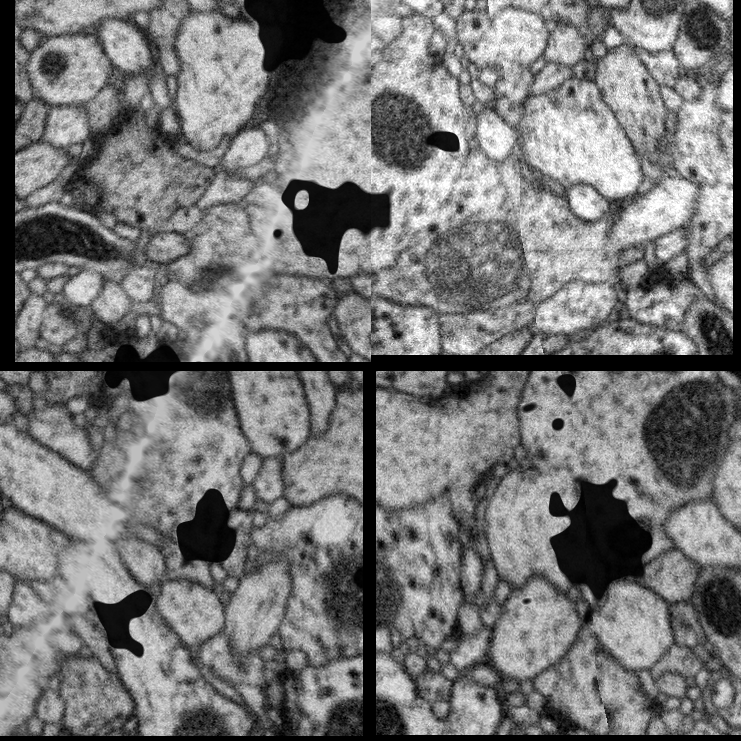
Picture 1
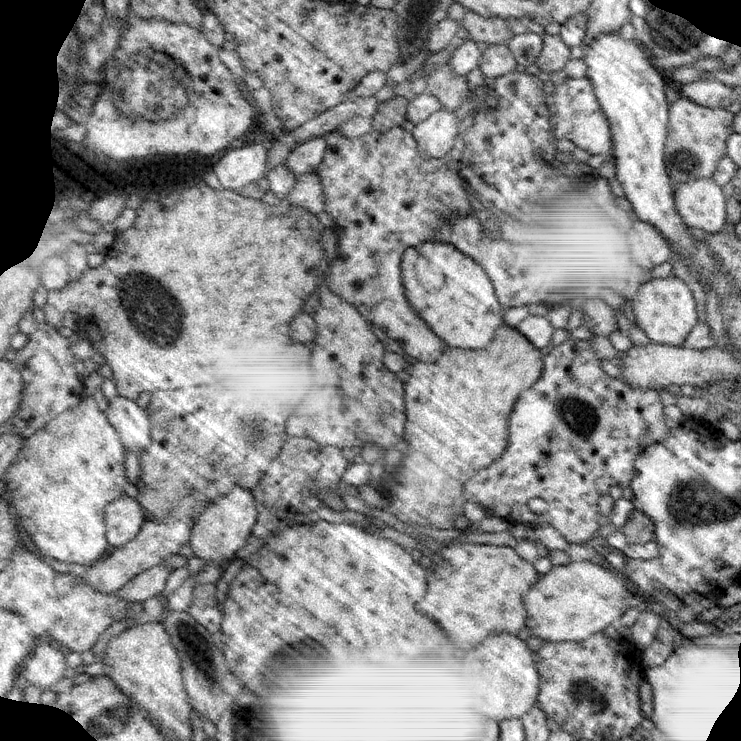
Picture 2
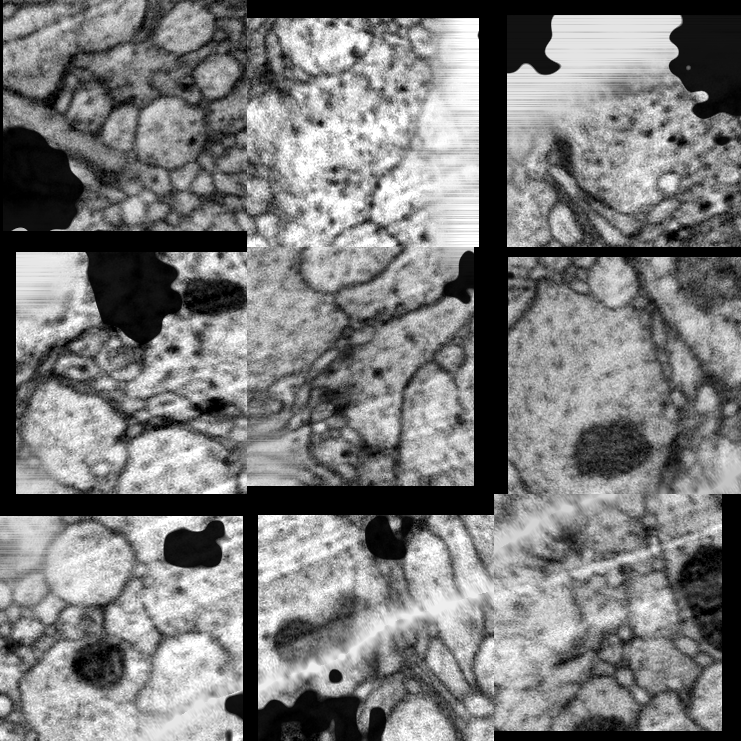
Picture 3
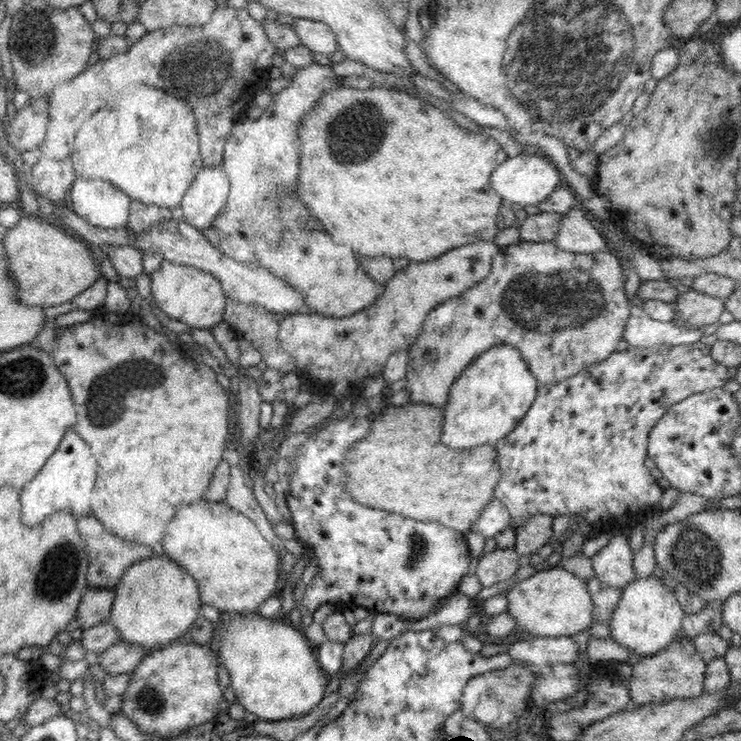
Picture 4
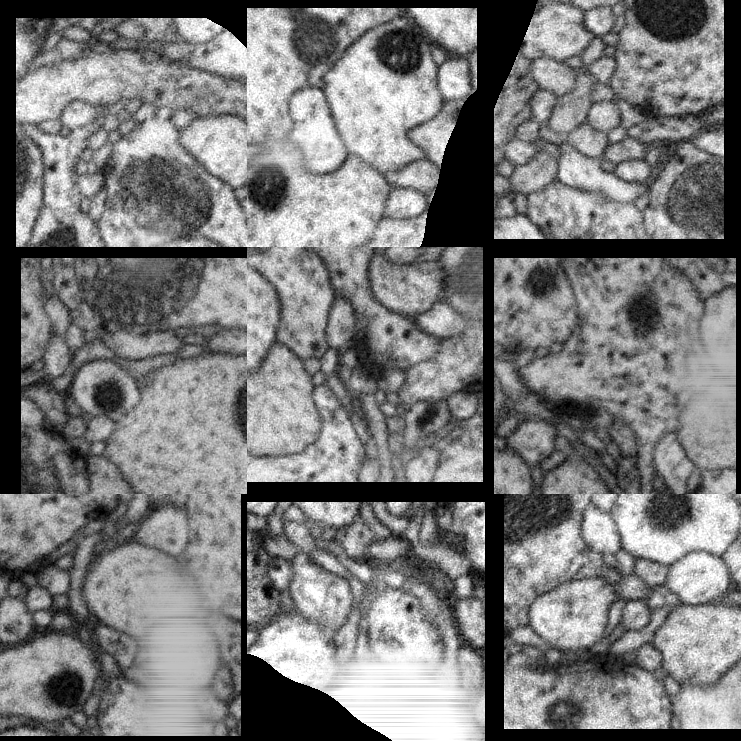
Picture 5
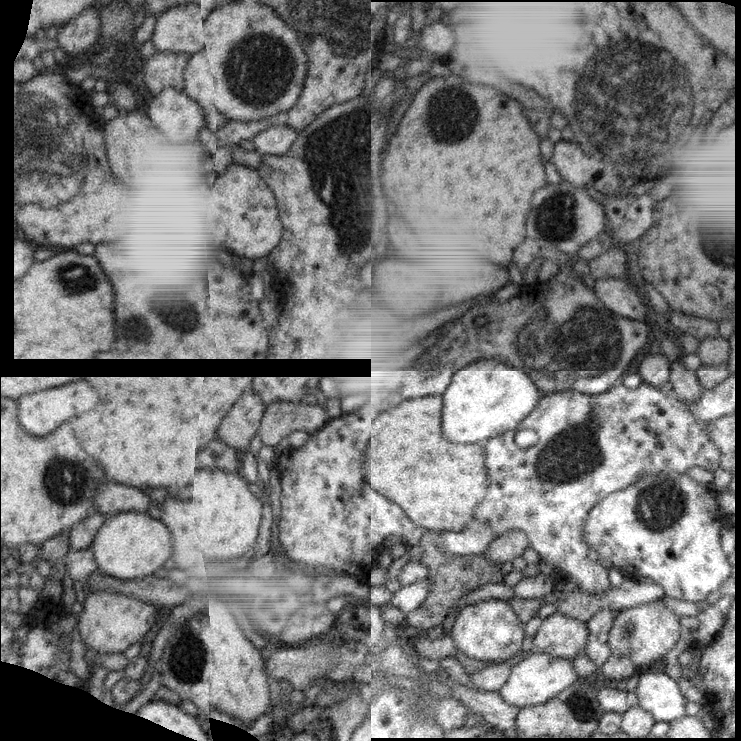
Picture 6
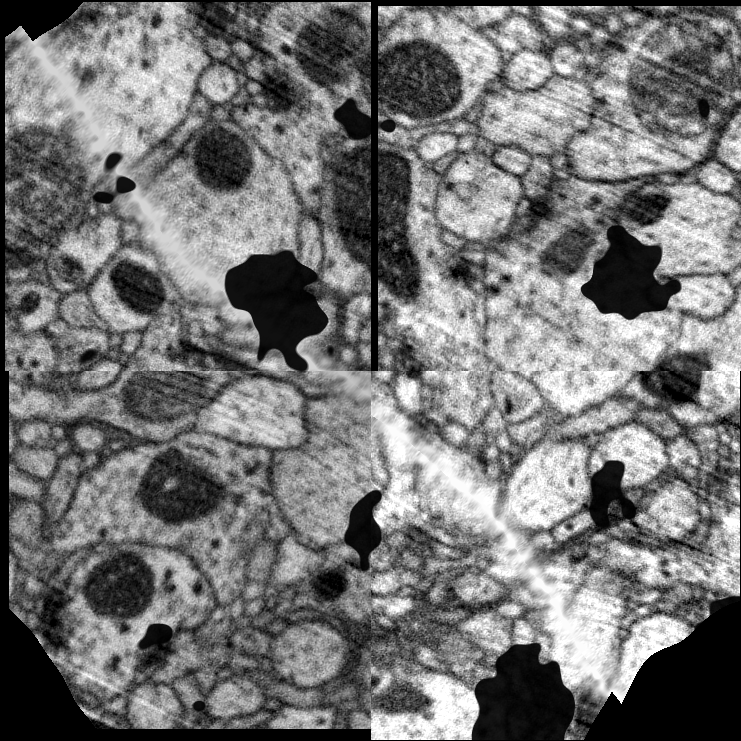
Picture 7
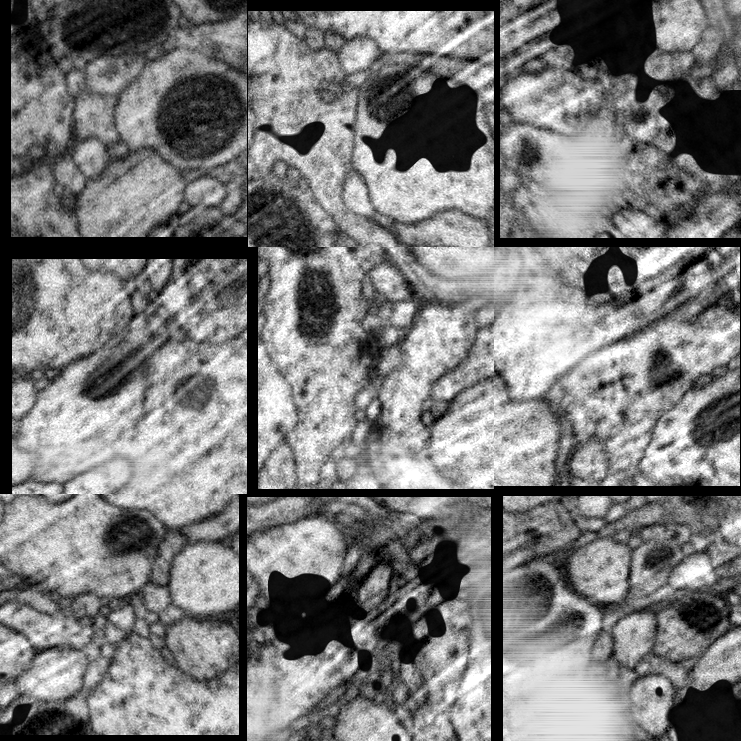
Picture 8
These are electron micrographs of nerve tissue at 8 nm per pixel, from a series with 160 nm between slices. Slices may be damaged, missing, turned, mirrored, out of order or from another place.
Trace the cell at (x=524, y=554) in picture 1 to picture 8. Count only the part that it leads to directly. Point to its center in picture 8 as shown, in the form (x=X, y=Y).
(x=304, y=560)

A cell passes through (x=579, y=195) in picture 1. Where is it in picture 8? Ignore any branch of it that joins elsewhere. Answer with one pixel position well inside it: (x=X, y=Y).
(x=92, y=157)

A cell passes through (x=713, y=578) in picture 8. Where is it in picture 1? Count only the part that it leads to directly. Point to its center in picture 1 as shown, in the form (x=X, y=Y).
(x=144, y=562)

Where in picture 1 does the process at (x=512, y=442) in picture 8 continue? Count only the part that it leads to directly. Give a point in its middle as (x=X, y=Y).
(x=392, y=447)

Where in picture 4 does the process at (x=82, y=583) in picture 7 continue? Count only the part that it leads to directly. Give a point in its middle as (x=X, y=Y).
(x=691, y=442)

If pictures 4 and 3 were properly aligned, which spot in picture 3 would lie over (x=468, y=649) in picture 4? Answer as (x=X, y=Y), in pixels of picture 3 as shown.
(x=112, y=192)

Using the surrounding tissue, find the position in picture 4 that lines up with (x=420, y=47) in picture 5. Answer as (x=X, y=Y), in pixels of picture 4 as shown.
(x=18, y=361)

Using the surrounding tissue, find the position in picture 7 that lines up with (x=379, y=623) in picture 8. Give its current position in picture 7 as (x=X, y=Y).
(x=497, y=584)

